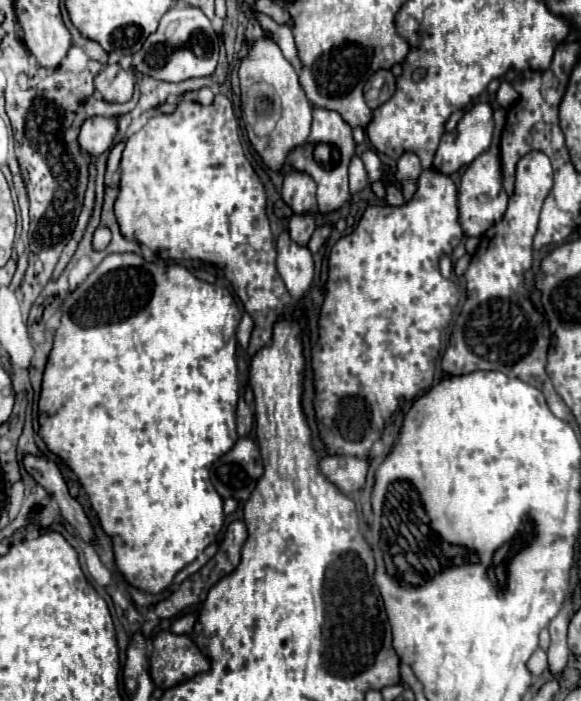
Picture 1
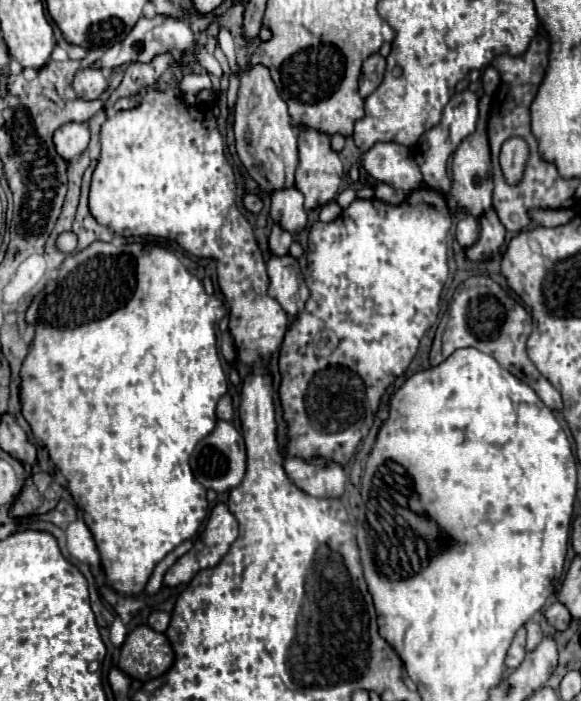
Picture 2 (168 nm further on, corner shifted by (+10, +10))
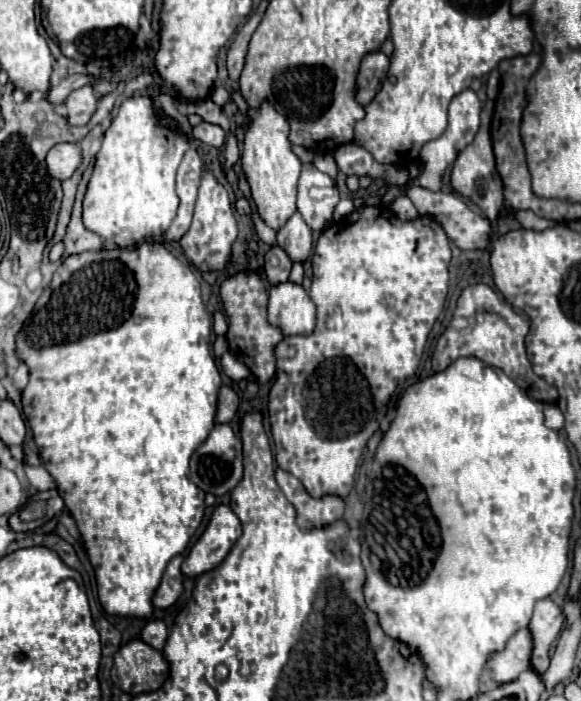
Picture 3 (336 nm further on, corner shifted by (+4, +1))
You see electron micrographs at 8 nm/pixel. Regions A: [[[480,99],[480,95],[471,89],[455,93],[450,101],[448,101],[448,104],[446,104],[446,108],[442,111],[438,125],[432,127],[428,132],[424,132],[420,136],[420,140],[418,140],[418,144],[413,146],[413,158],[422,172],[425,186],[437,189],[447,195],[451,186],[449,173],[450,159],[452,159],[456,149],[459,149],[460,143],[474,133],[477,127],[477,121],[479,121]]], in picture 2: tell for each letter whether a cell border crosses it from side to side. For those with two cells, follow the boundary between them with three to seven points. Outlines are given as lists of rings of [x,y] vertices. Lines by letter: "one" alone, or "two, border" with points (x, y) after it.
A: one

